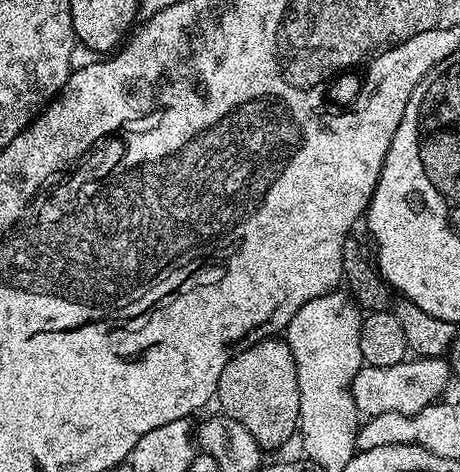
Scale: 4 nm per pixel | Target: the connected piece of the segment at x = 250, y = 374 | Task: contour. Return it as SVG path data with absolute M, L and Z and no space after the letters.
M269 338L240 349L226 362L216 383L215 399L227 419L246 426L261 449L280 448L295 437L300 423L300 395L294 354L287 339Z

